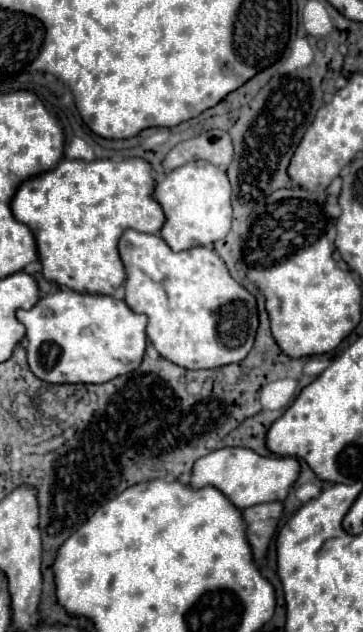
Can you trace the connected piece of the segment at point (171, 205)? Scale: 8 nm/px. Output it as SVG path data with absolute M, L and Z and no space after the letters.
M189 161L171 173L163 181L155 183L155 201L163 207L165 225L161 227L161 239L173 249L183 251L197 245L209 247L223 239L231 229L231 193L229 179L223 169L217 169L209 161Z

